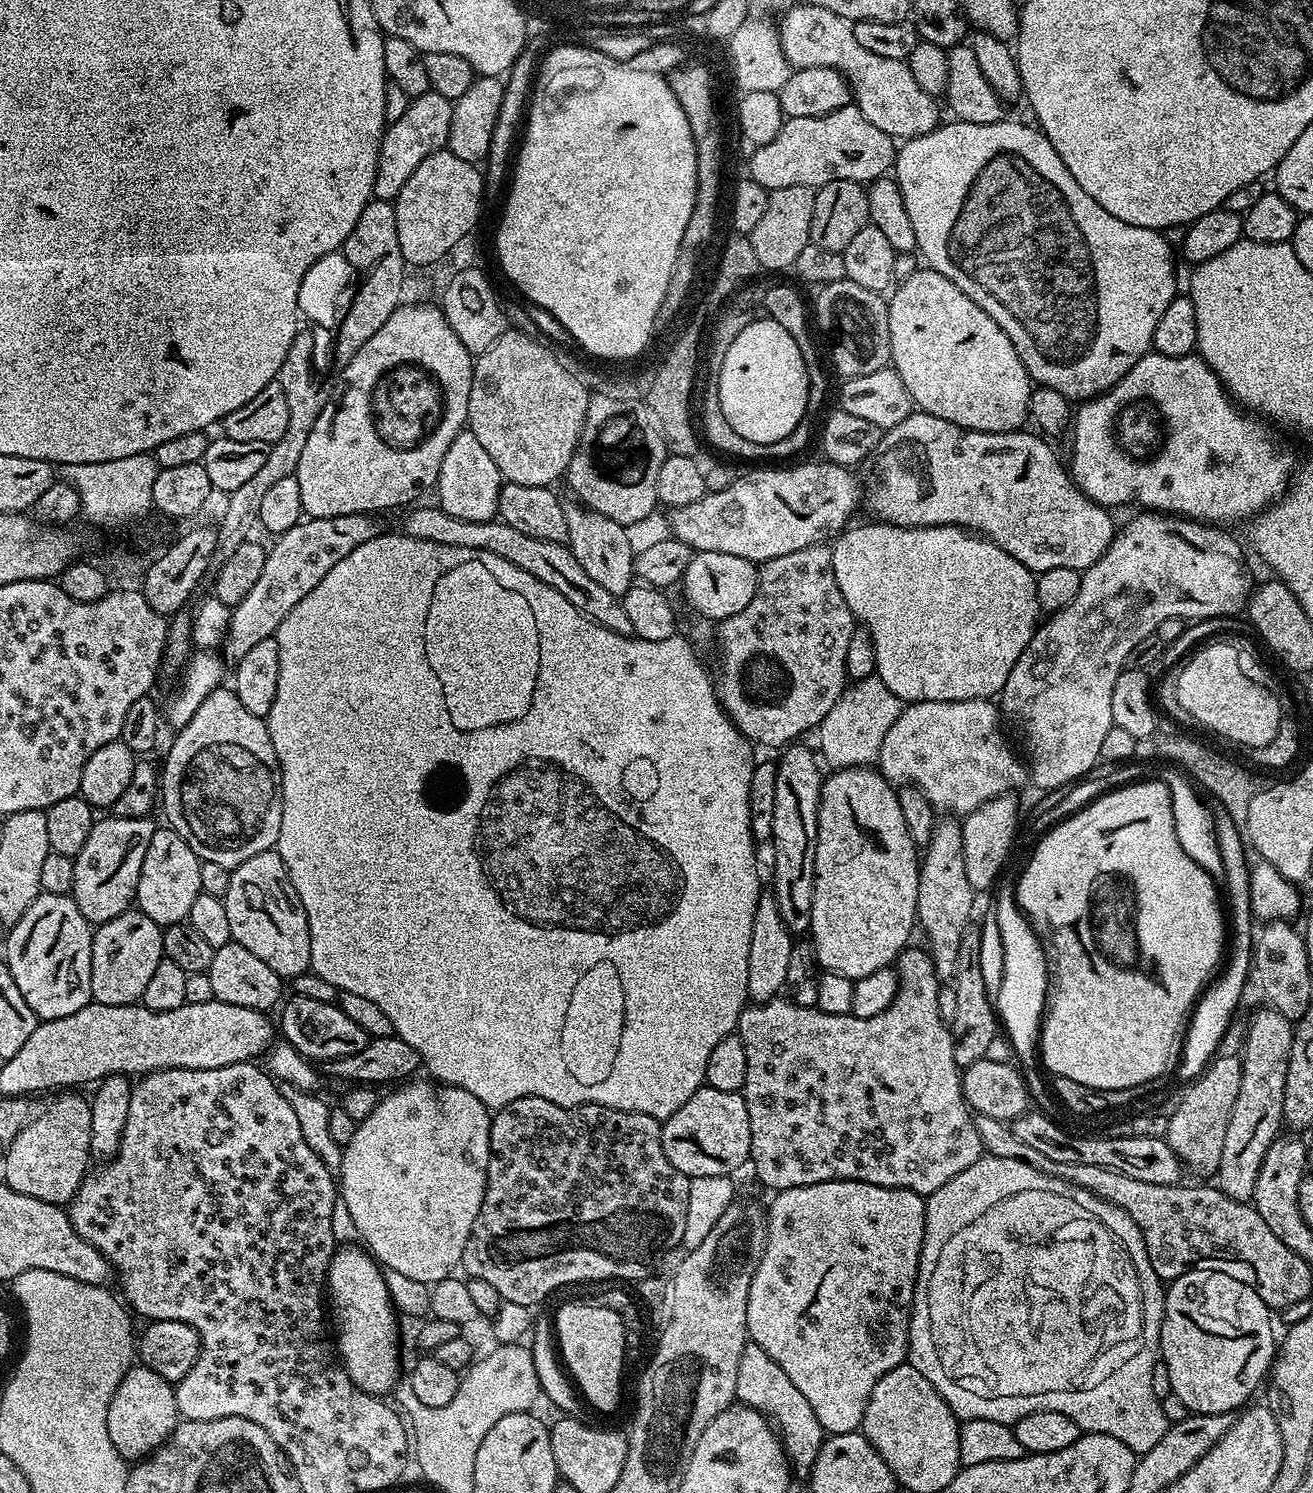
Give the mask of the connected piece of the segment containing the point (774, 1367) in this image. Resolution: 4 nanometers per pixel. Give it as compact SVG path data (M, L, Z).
M749 1342L742 1350L742 1358L738 1358L736 1400L768 1417L784 1445L784 1454L791 1467L797 1473L807 1473L814 1458L818 1458L818 1450L826 1439L824 1427L818 1422L814 1410L810 1410L810 1402L802 1398L798 1386L794 1386L794 1382L786 1378L786 1370L782 1370L782 1366L778 1366L778 1362L774 1362L774 1358L770 1358L770 1354L762 1350L762 1346Z

